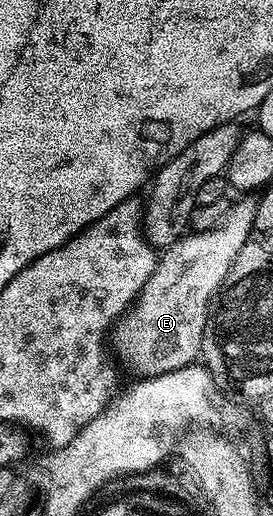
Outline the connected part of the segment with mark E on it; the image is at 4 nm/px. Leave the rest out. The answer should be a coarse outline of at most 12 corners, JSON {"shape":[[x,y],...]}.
{"shape":[[257,197],[163,249],[115,321],[147,378],[201,355],[210,305],[254,236]]}

